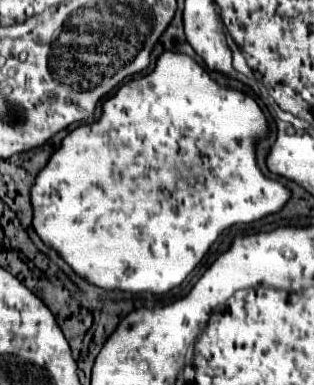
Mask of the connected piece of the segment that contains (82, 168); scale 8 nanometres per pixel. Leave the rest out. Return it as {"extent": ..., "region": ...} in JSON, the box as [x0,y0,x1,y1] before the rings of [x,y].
{"extent":[30,52,290,294],"region":[[[164,52],[156,60],[154,72],[150,72],[144,78],[134,78],[128,84],[124,84],[112,98],[104,102],[104,112],[98,122],[78,126],[74,128],[64,140],[62,146],[50,156],[46,168],[38,174],[30,194],[32,194],[32,208],[34,208],[34,230],[44,240],[44,244],[52,246],[72,268],[78,276],[86,278],[88,282],[106,288],[106,290],[124,290],[124,292],[154,292],[164,294],[172,290],[174,286],[182,284],[186,276],[198,266],[198,262],[204,258],[220,230],[232,226],[232,224],[248,224],[254,220],[260,220],[266,214],[278,212],[286,200],[290,198],[290,192],[276,180],[266,178],[254,160],[254,144],[266,136],[266,118],[256,104],[256,100],[236,88],[224,88],[218,86],[210,74],[194,62],[186,54],[176,52]]]}

